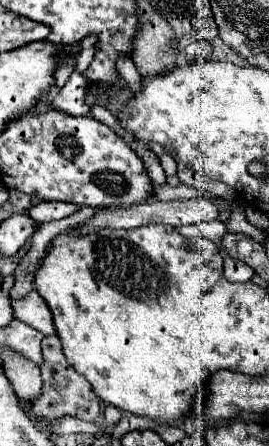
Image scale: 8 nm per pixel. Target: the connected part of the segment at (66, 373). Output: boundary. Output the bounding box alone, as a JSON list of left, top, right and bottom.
[22,335,100,429]

